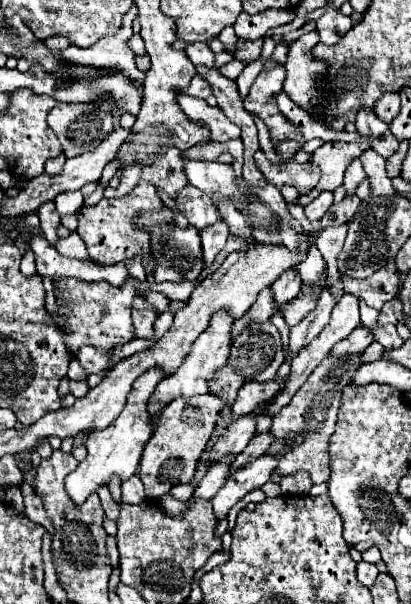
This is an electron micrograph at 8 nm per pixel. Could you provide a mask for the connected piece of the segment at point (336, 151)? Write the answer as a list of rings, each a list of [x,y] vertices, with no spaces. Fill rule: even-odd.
[[[360,138],[356,142],[350,142],[350,144],[346,144],[346,142],[328,142],[324,146],[320,146],[314,152],[314,158],[310,160],[322,172],[320,182],[318,182],[318,186],[310,194],[300,196],[298,202],[306,206],[320,192],[324,192],[324,190],[336,190],[338,186],[342,186],[344,172],[346,172],[348,164],[352,160],[360,158],[368,148],[370,148],[370,142],[366,142],[366,138]]]

